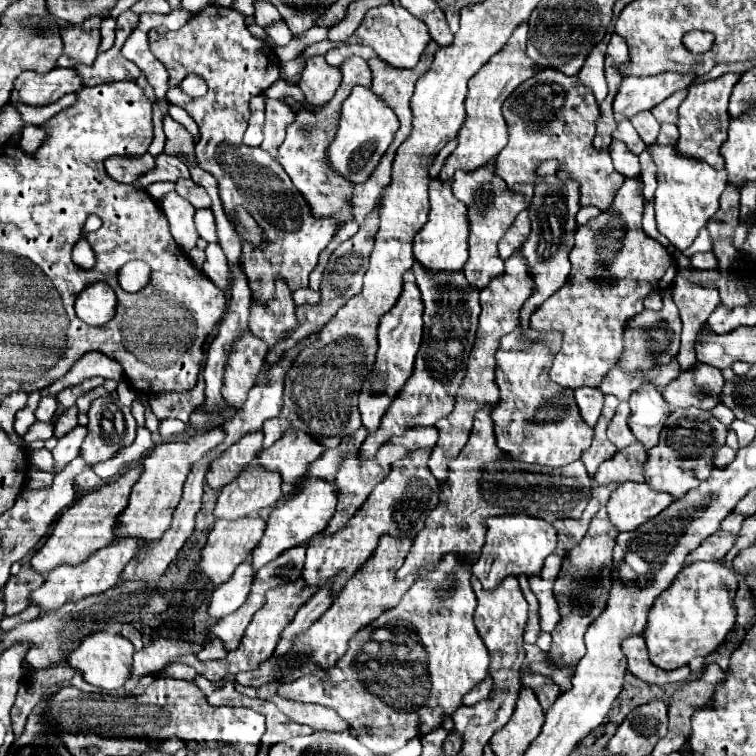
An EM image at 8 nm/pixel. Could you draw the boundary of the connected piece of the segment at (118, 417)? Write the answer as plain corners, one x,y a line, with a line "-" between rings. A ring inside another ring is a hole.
106,395
106,397
100,397
92,403
90,411
88,411
88,435
84,439
84,445
80,449
80,455
84,459
84,463
88,467
94,467
96,463
100,461
108,461
112,459
122,447
128,447
132,445
134,437
136,437
136,421
132,417
132,411
130,407
122,405
118,397
114,395

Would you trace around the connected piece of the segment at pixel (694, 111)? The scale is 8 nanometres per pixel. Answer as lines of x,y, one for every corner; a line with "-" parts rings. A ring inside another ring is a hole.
728,73
728,75
718,77
716,81
704,81
704,83
692,85
688,89
688,97
680,103
680,109
678,109
680,139
678,139
676,149
682,155
702,159
702,161
710,163
714,169
724,169
724,159
720,157
720,147
726,141
726,131
728,131
728,123
730,123
728,101
730,101
732,89
738,83
738,79
740,79
738,73

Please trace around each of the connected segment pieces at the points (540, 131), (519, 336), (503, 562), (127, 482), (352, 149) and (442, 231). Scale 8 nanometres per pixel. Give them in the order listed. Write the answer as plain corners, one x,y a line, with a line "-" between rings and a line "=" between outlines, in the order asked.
544,69
518,85
518,89
504,101
502,113
508,121
510,141
498,155
496,173
508,183
508,187
522,181
536,181
536,167
540,161
560,159
564,165
558,175
580,183
582,207
596,205
600,211
608,211
624,177
614,169
610,153
592,149
596,133
594,123
600,117
600,111
588,85
580,85
578,77
556,73
556,69
=
520,325
502,337
496,353
496,381
502,393
500,399
506,401
500,401
492,411
496,443
500,449
514,459
552,469
580,459
582,451
590,447
594,437
594,429
580,417
574,391
556,385
550,379
550,367
554,355
560,351
560,341
562,333
538,333
534,329
522,331
=
500,515
488,519
488,533
486,545
478,561
472,565
472,573
480,579
484,589
494,589
502,579
508,575
536,575
540,573
544,559
554,553
556,549
556,529
542,521
528,515
=
138,467
138,471
126,471
116,481
106,483
100,489
82,495
72,507
68,507
60,515
60,519
54,523
54,529
52,529
50,537
46,539
46,543
30,559
30,565
34,567
34,571
46,575
56,565
62,565
62,563
78,565
78,563
86,561
96,549
110,545
116,537
116,533
112,533
112,529
116,529
116,517
124,511
124,505
128,505
132,485
138,479
140,479
140,467
=
356,87
350,93
350,97
342,103
342,115
340,115
336,139
328,147
330,167
342,177
348,177
348,181
352,183
364,183
370,177
370,173
376,169
376,165
380,163
398,127
400,125
398,125
396,115
392,113
390,107
384,105
384,101
380,101
374,95
374,91
=
432,179
430,183
430,217
414,237
414,257
432,273
456,273
468,261
468,207
454,197
452,181

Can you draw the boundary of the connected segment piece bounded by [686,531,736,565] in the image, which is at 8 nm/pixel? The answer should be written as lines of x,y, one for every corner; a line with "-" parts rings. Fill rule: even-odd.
716,531
712,537
708,537
698,549
694,549
688,555
686,565
692,565
696,561
718,561
726,555
726,551
734,545
736,535
728,535
724,531

